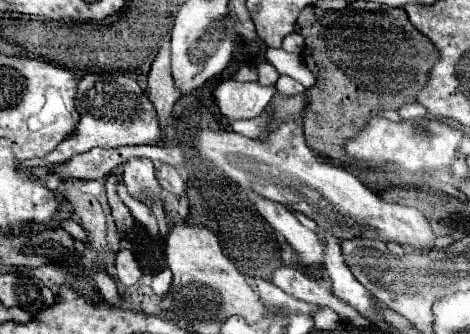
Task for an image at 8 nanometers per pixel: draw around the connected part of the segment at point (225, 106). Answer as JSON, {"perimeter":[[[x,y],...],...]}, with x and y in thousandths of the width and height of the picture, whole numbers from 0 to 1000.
{"perimeter":[[[477,237],[455,272],[472,344],[489,362],[549,350],[583,284],[583,254],[562,260],[553,249],[511,249],[502,237]]]}

